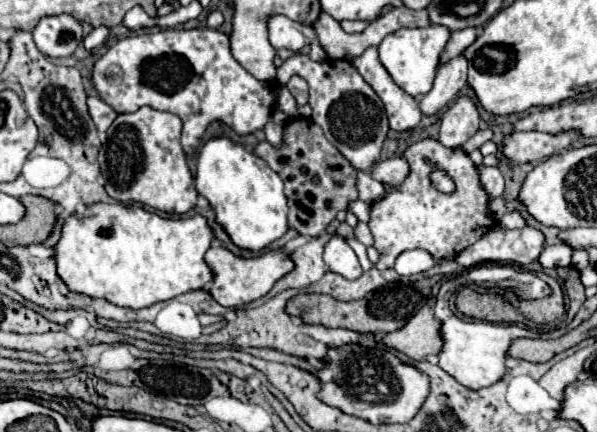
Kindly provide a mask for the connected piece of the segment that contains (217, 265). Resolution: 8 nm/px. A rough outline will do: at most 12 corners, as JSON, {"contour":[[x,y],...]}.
{"contour":[[211,242],[209,294],[227,308],[265,296],[293,270],[283,250],[239,258]]}

